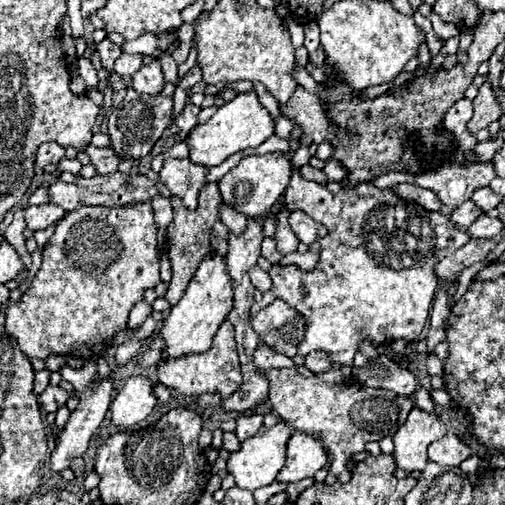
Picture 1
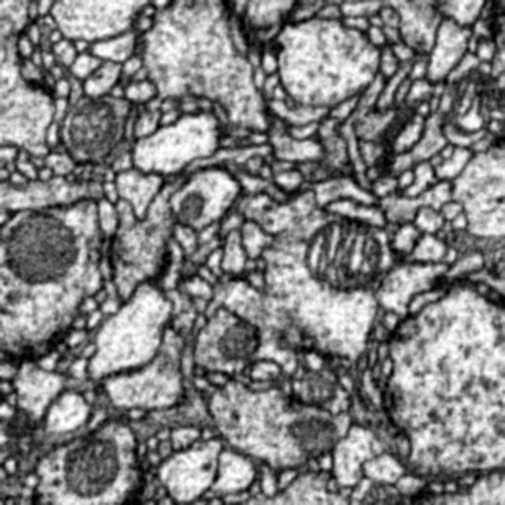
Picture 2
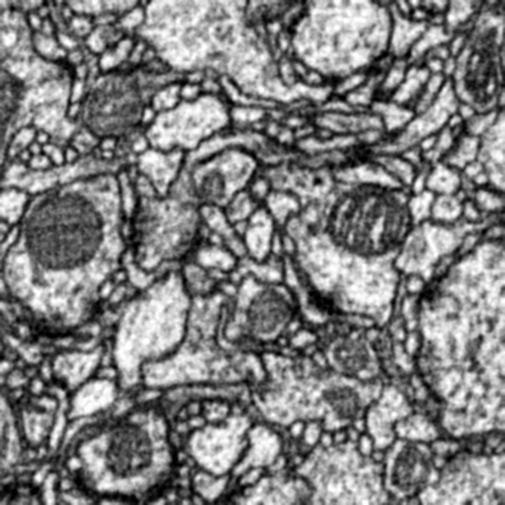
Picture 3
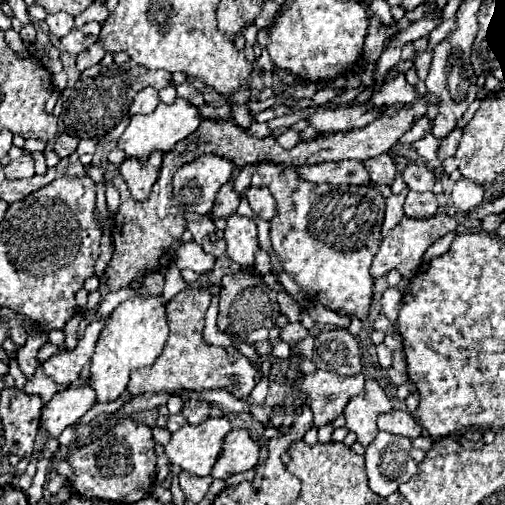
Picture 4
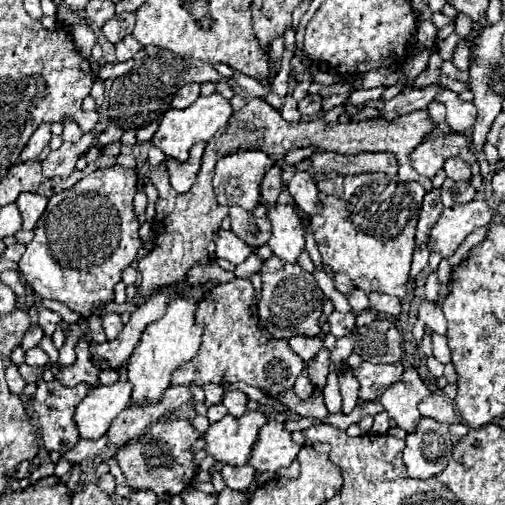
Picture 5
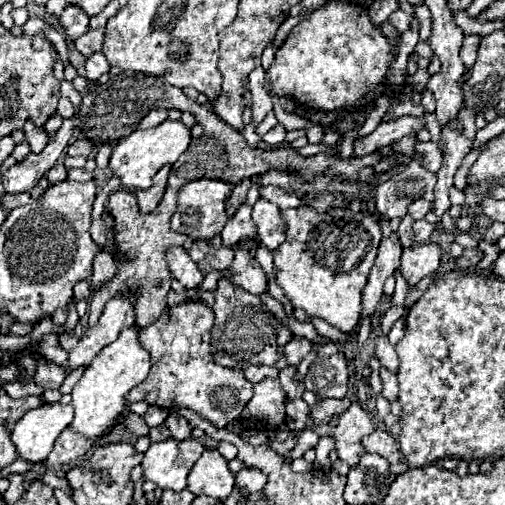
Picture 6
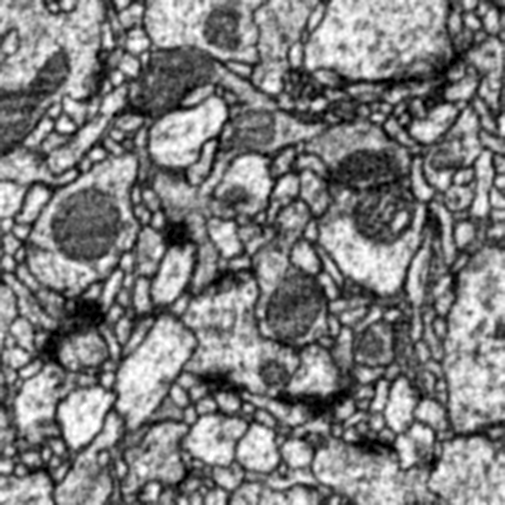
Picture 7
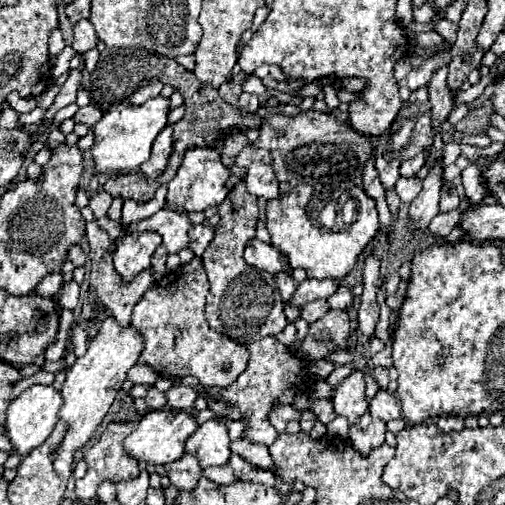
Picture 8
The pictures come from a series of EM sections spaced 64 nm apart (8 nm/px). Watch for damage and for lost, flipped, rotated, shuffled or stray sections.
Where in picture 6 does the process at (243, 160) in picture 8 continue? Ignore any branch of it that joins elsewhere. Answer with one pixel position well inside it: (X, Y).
(275, 195)

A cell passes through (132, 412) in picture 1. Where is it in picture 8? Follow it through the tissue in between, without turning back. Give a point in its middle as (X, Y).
(32, 417)

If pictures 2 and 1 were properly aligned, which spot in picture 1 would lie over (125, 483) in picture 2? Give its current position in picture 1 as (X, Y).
(189, 474)

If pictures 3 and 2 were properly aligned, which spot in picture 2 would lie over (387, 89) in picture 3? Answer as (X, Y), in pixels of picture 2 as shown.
(370, 123)

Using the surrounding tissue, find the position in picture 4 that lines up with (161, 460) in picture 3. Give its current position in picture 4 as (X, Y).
(146, 464)

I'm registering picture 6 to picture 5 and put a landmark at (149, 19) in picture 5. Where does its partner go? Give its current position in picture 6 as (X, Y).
(121, 41)

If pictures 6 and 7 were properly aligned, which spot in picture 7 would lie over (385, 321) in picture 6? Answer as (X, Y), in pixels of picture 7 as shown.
(432, 292)

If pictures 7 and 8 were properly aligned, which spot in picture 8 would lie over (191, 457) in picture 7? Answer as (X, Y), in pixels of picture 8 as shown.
(147, 455)

